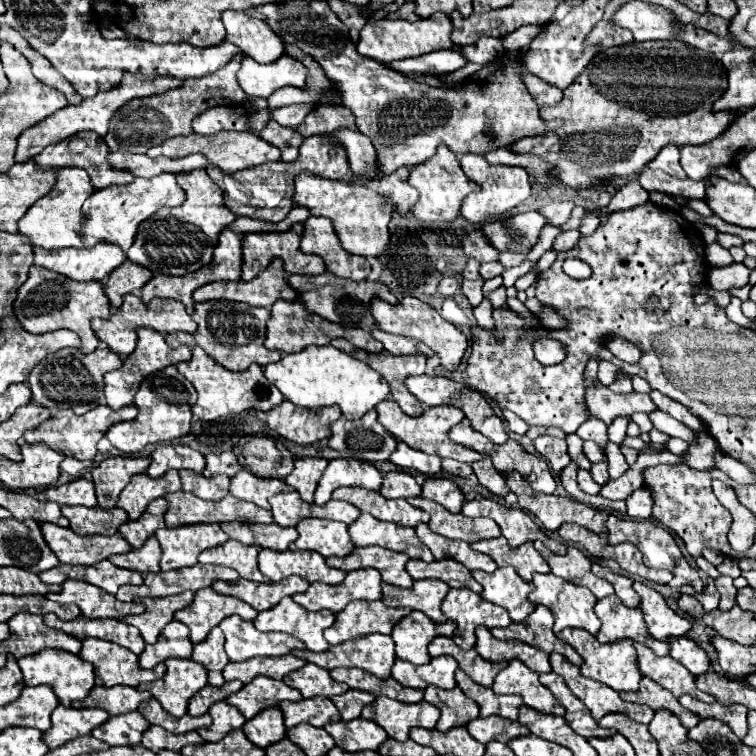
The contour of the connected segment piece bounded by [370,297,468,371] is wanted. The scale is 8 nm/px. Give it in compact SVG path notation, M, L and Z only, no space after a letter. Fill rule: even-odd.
M404 297L396 305L384 303L380 299L372 299L370 307L372 307L370 311L372 311L372 317L376 321L376 327L380 331L392 333L392 335L414 337L414 339L426 343L440 357L442 367L448 369L448 371L454 371L460 365L460 361L462 361L464 353L466 353L466 347L468 347L468 339L460 329L456 329L446 319L442 319L440 313L432 305L428 305L428 303L420 301L420 299L414 299L414 297Z

